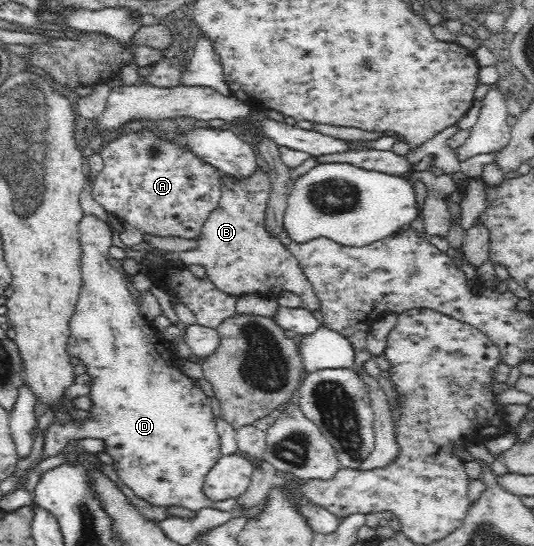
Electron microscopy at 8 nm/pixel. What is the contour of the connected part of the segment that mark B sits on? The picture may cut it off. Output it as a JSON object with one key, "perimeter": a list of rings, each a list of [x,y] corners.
{"perimeter":[[[258,165],[258,167],[247,176],[244,176],[244,174],[228,174],[220,171],[217,178],[221,194],[217,199],[216,205],[203,219],[202,225],[200,225],[200,235],[195,239],[198,242],[198,245],[196,245],[196,253],[206,255],[202,267],[204,271],[208,272],[206,273],[208,278],[212,280],[212,283],[218,290],[232,297],[254,293],[276,296],[284,292],[292,292],[302,299],[306,309],[310,312],[316,311],[318,300],[316,300],[316,296],[314,296],[312,286],[308,283],[304,274],[302,274],[302,270],[300,270],[296,258],[287,251],[281,241],[276,239],[274,233],[270,231],[268,223],[266,223],[264,207],[266,207],[268,191],[270,191],[270,187],[272,187],[268,174],[262,171]]]}

